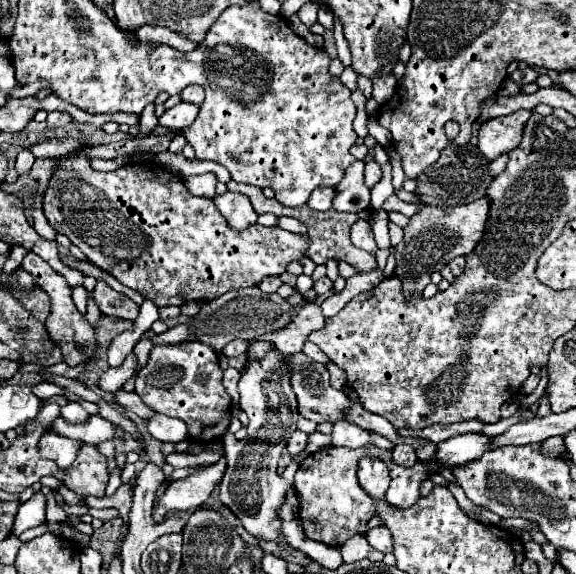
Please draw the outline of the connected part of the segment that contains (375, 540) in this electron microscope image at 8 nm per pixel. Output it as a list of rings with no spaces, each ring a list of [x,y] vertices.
[[[378,525],[378,527],[370,529],[368,531],[368,543],[374,549],[382,551],[382,553],[390,553],[392,551],[392,535],[390,535],[388,527],[386,525]]]

